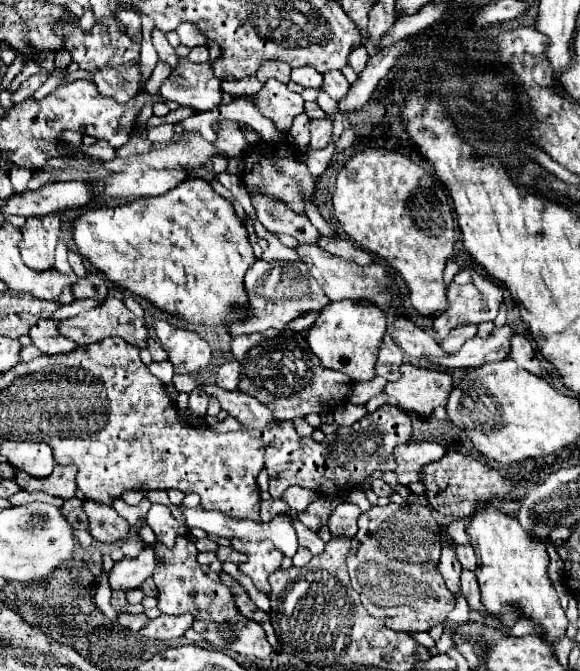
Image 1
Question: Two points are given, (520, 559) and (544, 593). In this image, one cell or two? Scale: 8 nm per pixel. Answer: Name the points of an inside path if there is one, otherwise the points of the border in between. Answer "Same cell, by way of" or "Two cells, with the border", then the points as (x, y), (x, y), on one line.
Same cell, by way of (529, 576)

